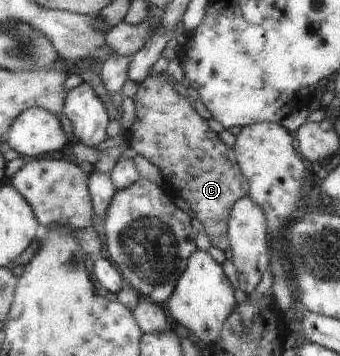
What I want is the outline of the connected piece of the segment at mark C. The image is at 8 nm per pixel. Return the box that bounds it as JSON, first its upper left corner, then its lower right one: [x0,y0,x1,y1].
[124,73,249,251]

